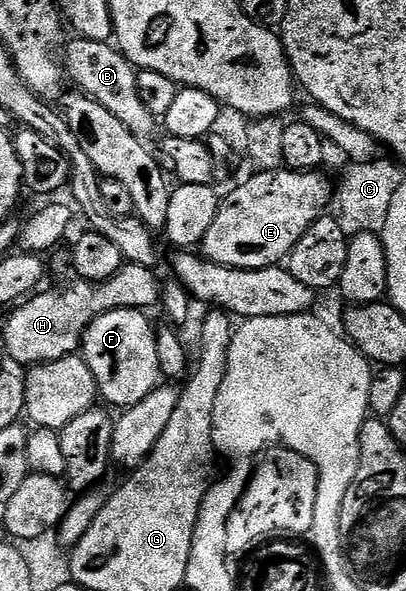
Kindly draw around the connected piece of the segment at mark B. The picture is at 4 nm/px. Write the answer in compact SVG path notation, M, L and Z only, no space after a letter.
M78 36L72 39L65 46L65 66L70 81L72 78L82 93L117 116L133 136L150 140L155 134L157 119L153 112L149 112L149 108L145 108L145 100L141 100L141 92L137 88L137 67L111 42L98 42Z

